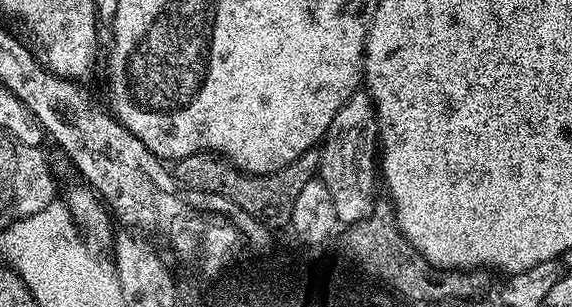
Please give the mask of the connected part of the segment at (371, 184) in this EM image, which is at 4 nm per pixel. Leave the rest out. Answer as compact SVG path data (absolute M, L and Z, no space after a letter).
M359 88L336 112L336 120L328 128L320 143L318 174L336 204L336 216L339 223L359 222L375 213L374 193L380 190L380 170L376 165L379 157L378 117L374 111L374 102L365 89Z

